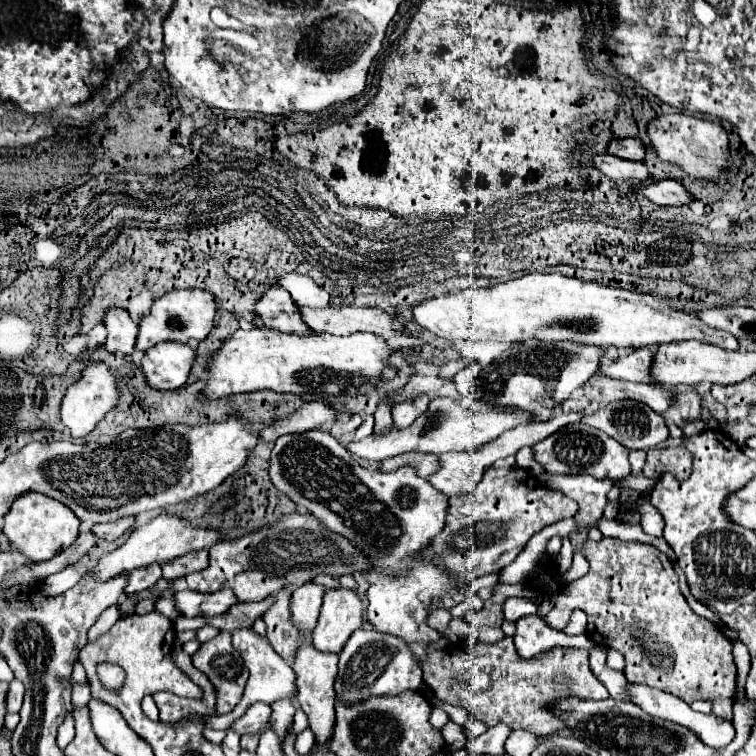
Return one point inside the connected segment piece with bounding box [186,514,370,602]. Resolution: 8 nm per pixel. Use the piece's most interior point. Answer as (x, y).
(296, 549)

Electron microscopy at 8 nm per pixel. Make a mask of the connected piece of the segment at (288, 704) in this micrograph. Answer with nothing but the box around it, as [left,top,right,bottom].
[270,698,296,740]

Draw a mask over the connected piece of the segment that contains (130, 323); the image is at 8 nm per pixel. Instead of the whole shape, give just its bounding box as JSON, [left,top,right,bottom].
[104,308,138,354]

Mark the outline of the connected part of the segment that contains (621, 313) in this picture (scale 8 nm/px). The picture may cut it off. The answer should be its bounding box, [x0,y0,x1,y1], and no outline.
[412,272,738,350]

